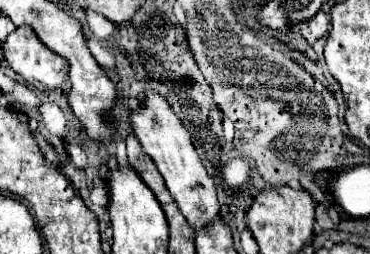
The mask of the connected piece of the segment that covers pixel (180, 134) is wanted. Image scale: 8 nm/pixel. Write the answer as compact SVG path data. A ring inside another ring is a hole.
M156 92L146 94L144 104L146 106L142 110L136 110L130 114L130 122L134 126L134 134L136 134L138 142L142 144L144 152L154 160L158 172L162 174L162 178L166 182L168 192L172 194L174 202L178 204L180 212L188 220L188 224L196 232L204 230L206 226L212 226L214 220L218 220L218 216L220 216L216 184L214 184L212 176L206 172L206 168L192 144L188 130L184 128L180 118L172 112L166 98L162 98L160 94L156 94Z

